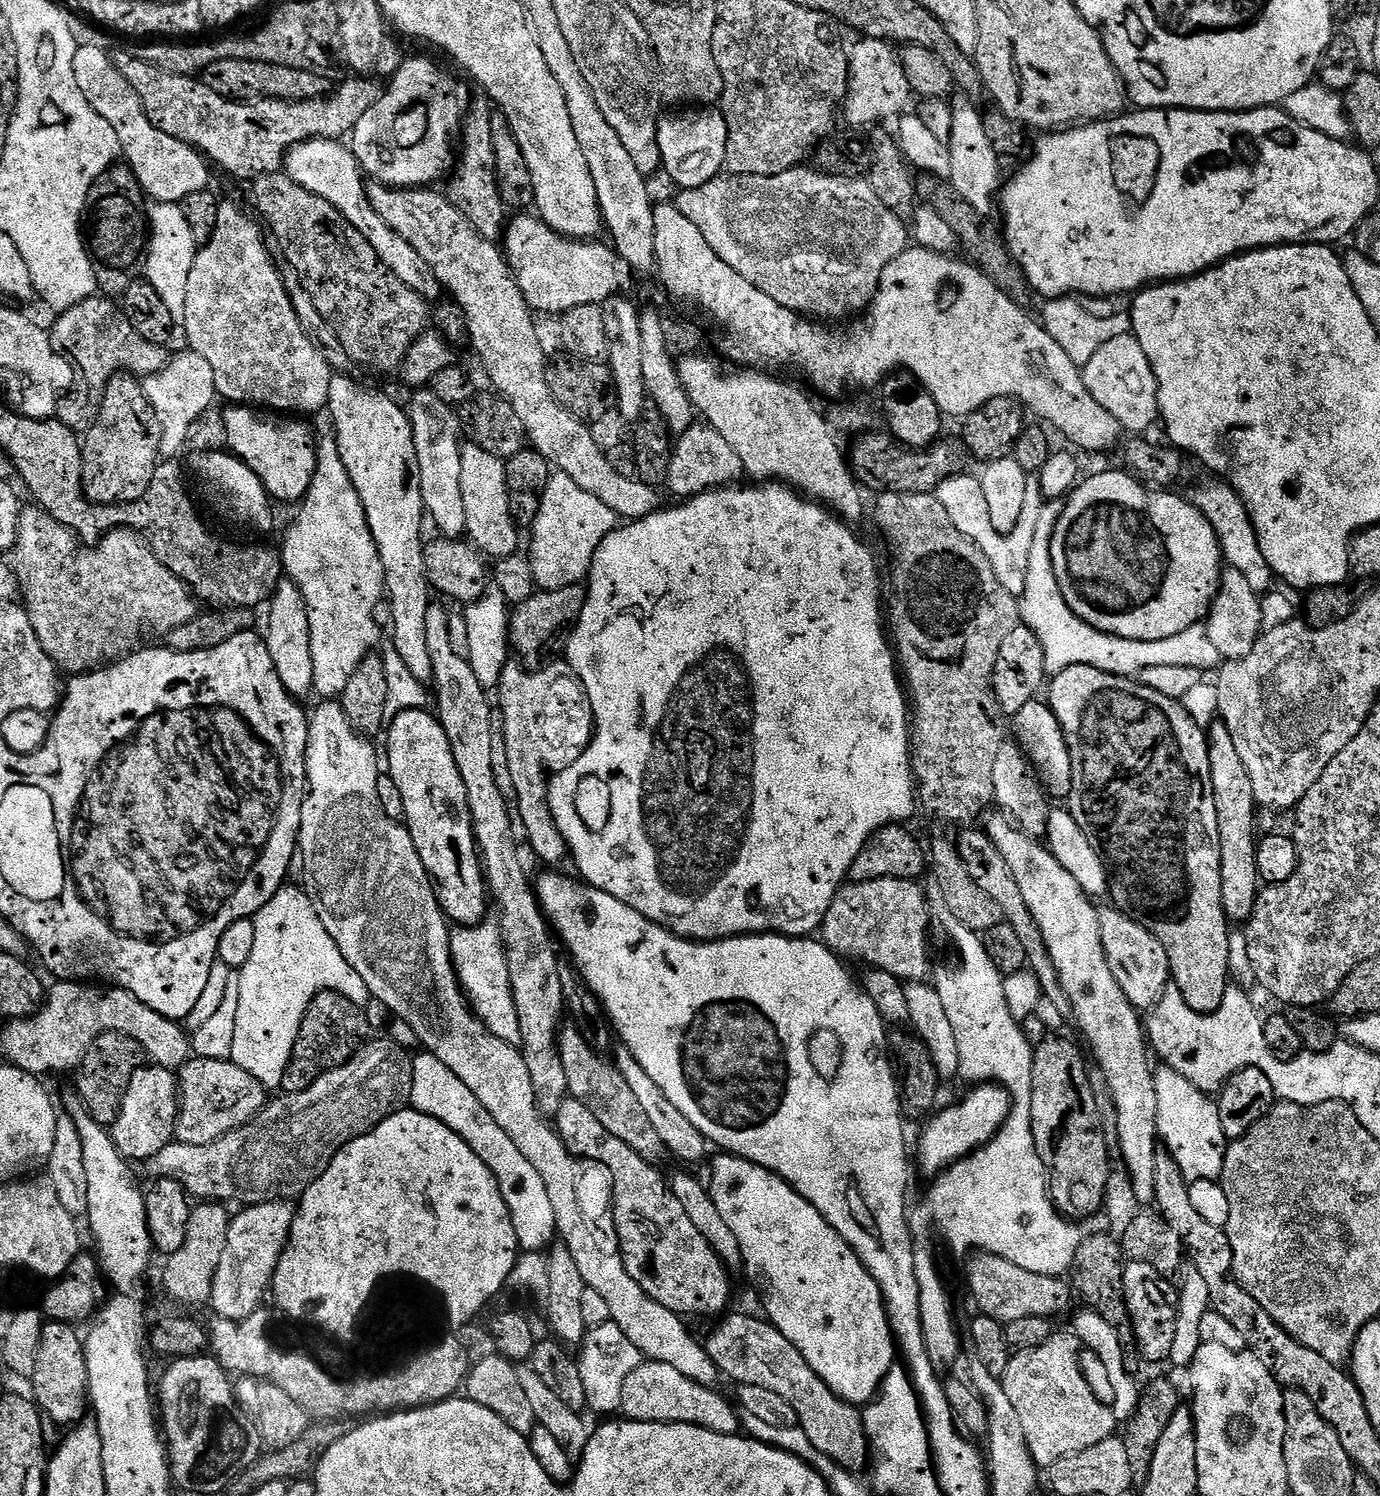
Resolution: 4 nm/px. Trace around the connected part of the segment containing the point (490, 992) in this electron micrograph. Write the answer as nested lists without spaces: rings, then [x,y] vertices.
[[[456,950],[452,953],[452,965],[456,976],[460,979],[460,989],[467,996],[472,1011],[488,1027],[490,1034],[494,1034],[494,1038],[500,1038],[507,1044],[519,1045],[518,1010],[514,1010],[514,994],[510,990],[510,970],[504,952],[500,950],[497,952],[460,952]]]

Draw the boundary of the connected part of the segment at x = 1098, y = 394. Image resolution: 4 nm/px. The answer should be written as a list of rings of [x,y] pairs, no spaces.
[[[1119,334],[1107,342],[1082,368],[1084,389],[1102,406],[1118,418],[1121,429],[1128,434],[1144,434],[1152,423],[1157,423],[1160,407],[1158,406],[1158,382],[1154,370],[1138,342],[1131,334]]]

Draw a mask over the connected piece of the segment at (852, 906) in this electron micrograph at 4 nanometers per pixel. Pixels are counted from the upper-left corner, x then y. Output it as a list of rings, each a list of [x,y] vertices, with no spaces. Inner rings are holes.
[[[878,878],[861,884],[848,882],[840,887],[818,932],[824,947],[845,961],[868,964],[864,966],[892,974],[901,982],[924,982],[930,976],[928,924],[930,913],[925,889],[917,881]]]

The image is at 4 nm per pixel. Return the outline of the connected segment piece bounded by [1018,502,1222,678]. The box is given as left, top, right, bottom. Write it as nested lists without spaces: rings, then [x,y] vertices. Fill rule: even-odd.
[[[1056,502],[1045,505],[1039,509],[1041,517],[1033,544],[1026,553],[1028,569],[1024,572],[1024,597],[1021,595],[1018,600],[1023,627],[1029,628],[1038,642],[1042,642],[1045,673],[1055,674],[1070,666],[1092,666],[1115,676],[1132,678],[1142,670],[1150,670],[1150,666],[1190,666],[1202,674],[1212,671],[1215,673],[1221,667],[1222,657],[1214,642],[1210,642],[1210,634],[1203,623],[1182,630],[1182,634],[1174,634],[1174,638],[1162,638],[1158,642],[1138,642],[1099,632],[1079,620],[1070,606],[1066,606],[1058,590],[1050,558],[1052,535],[1060,517],[1061,505]]]

